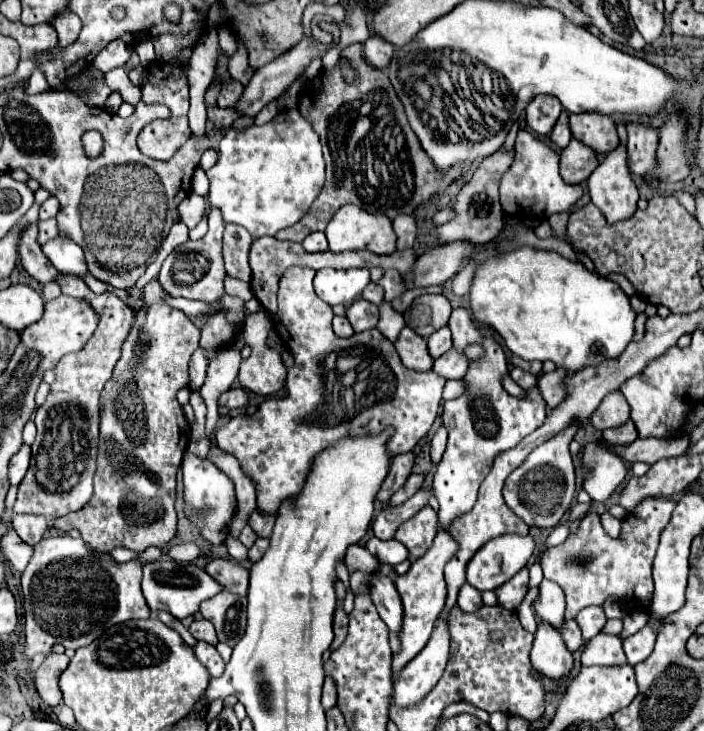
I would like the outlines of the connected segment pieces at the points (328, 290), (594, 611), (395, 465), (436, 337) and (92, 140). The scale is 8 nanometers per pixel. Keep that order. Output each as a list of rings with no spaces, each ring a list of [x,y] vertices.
[[[322,268],[316,272],[314,278],[314,290],[318,298],[330,306],[336,304],[350,306],[368,284],[370,284],[370,272],[366,268],[354,268],[354,270]]]
[[[588,606],[588,608],[584,608],[584,610],[578,612],[576,622],[578,622],[580,630],[582,630],[582,638],[590,640],[598,632],[602,632],[602,628],[606,624],[606,616],[602,612],[602,606]]]
[[[406,452],[406,454],[398,454],[392,458],[392,464],[390,464],[390,472],[378,492],[378,500],[380,502],[388,502],[390,496],[404,486],[406,478],[410,476],[412,472],[412,466],[414,466],[414,454],[412,452]]]
[[[444,326],[440,330],[436,330],[430,338],[428,338],[428,350],[430,356],[436,360],[440,358],[444,352],[448,352],[452,348],[452,336],[450,336],[450,328]]]
[[[86,132],[82,136],[82,142],[84,142],[84,148],[90,156],[98,156],[102,152],[102,136],[98,132]]]

